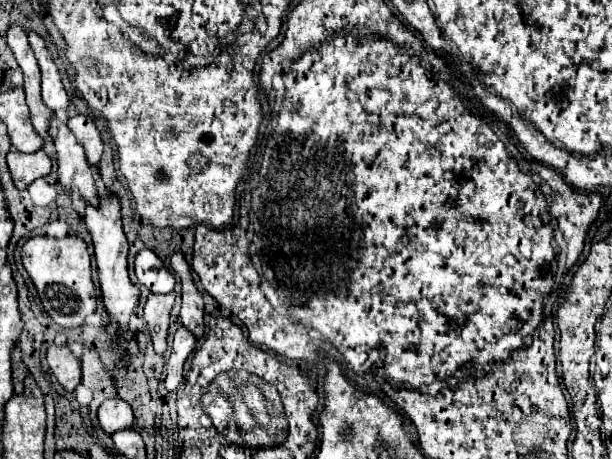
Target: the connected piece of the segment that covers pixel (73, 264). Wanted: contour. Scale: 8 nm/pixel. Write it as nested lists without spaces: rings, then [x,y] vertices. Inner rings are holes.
[[[48,235],[32,237],[24,243],[22,263],[30,273],[48,315],[62,327],[80,327],[84,319],[96,311],[96,289],[92,283],[92,267],[90,255],[84,239],[66,235],[62,239],[54,239]],[[46,293],[46,295],[44,295]]]

